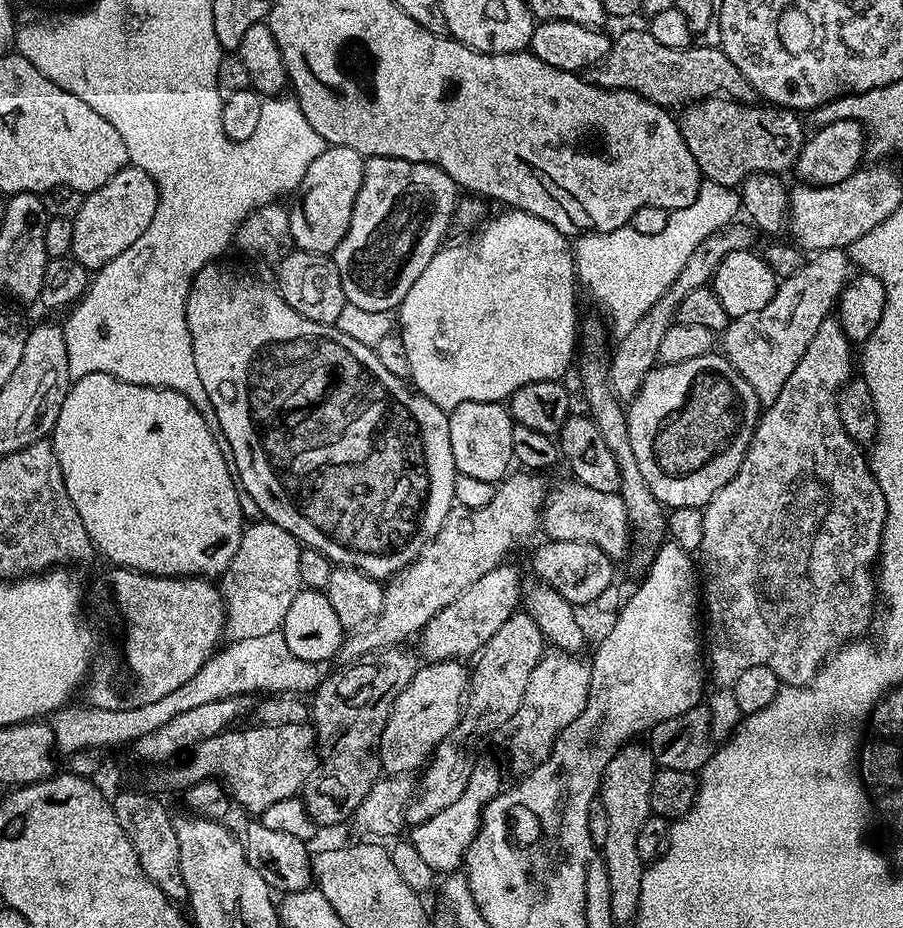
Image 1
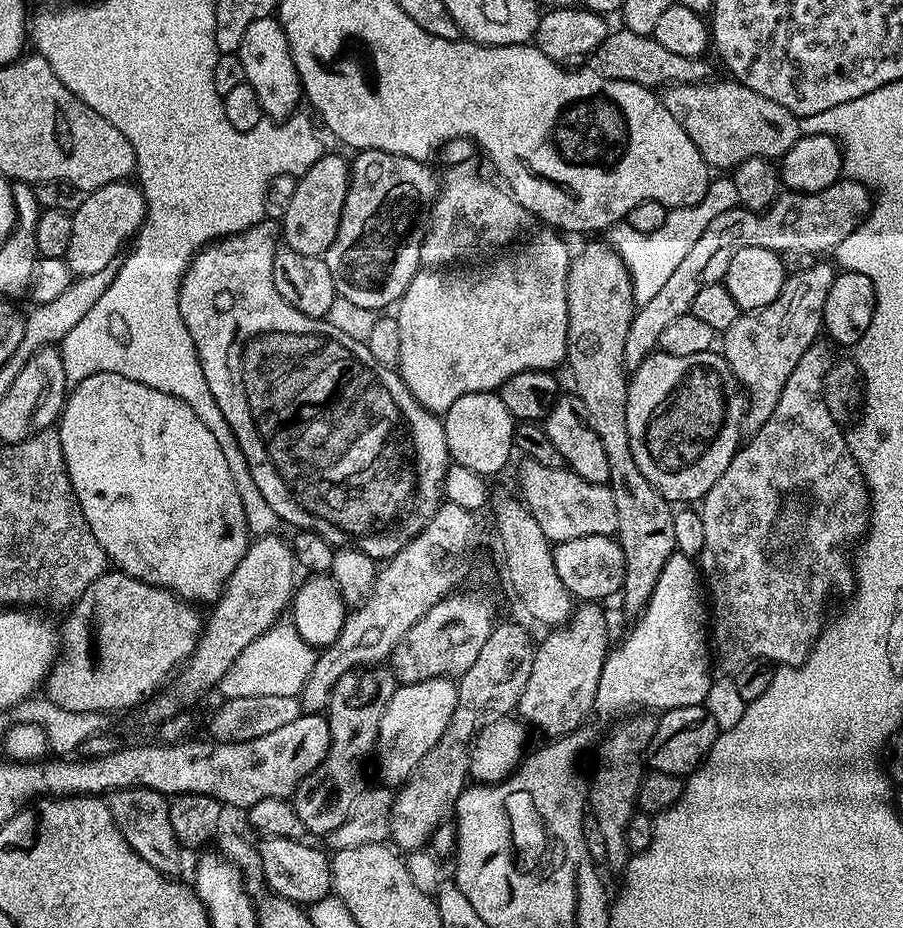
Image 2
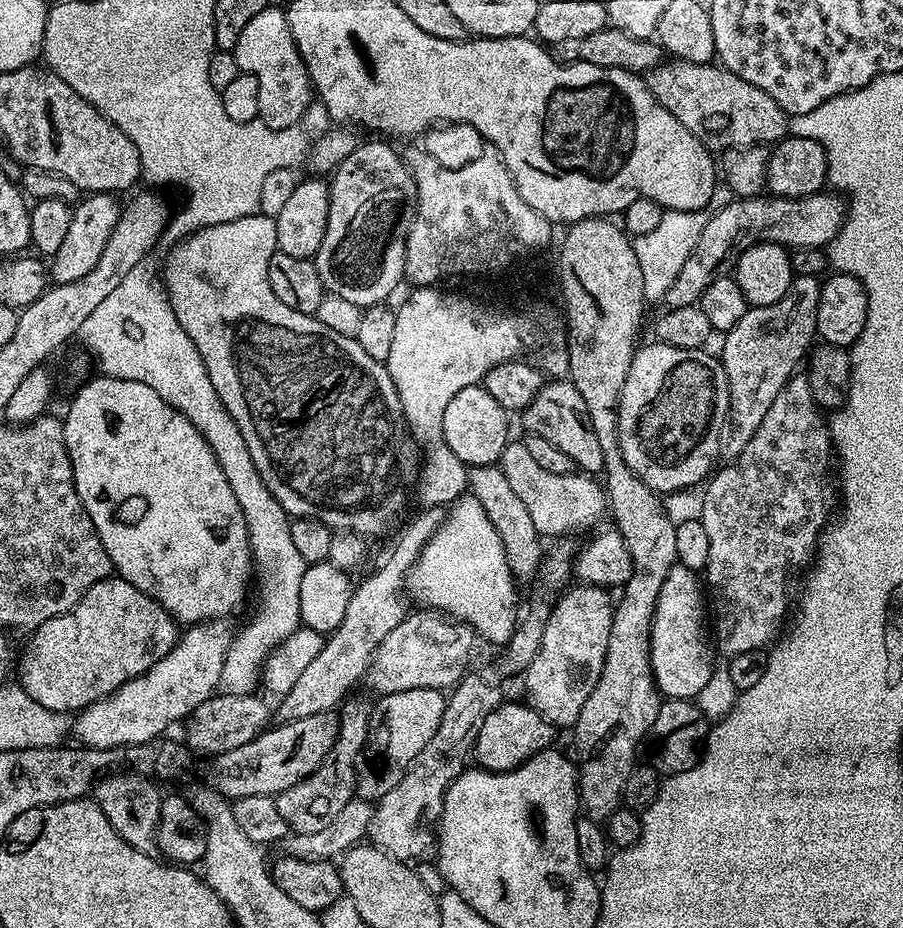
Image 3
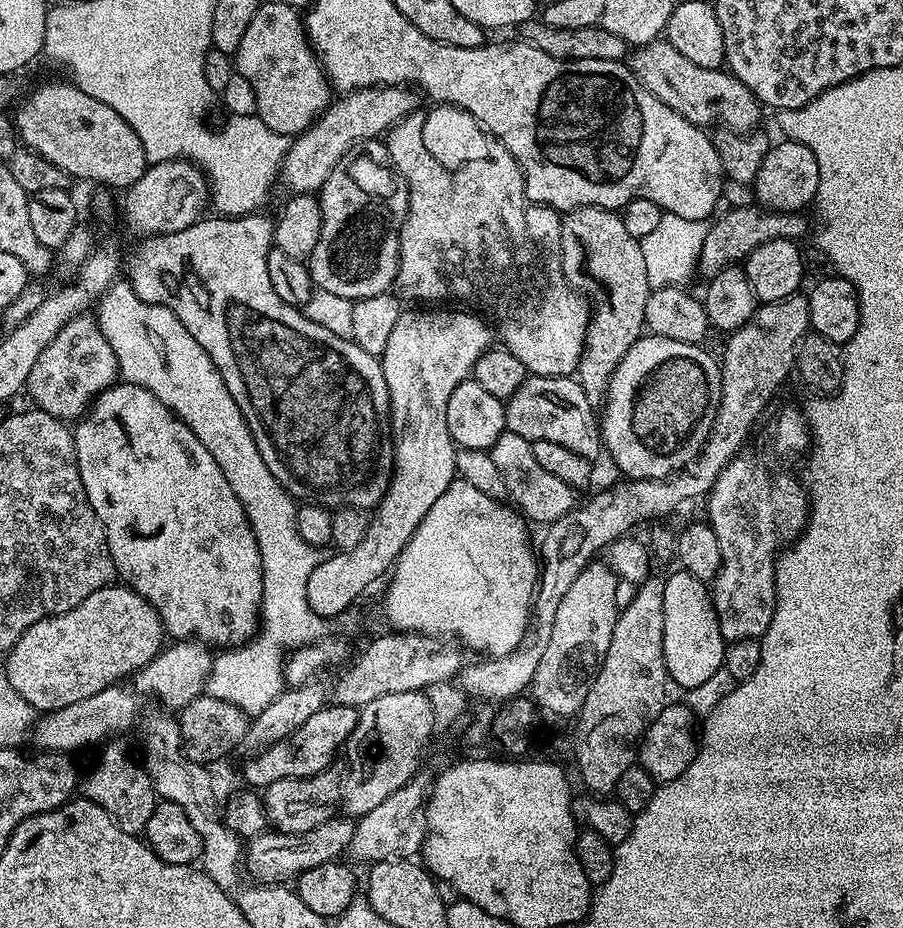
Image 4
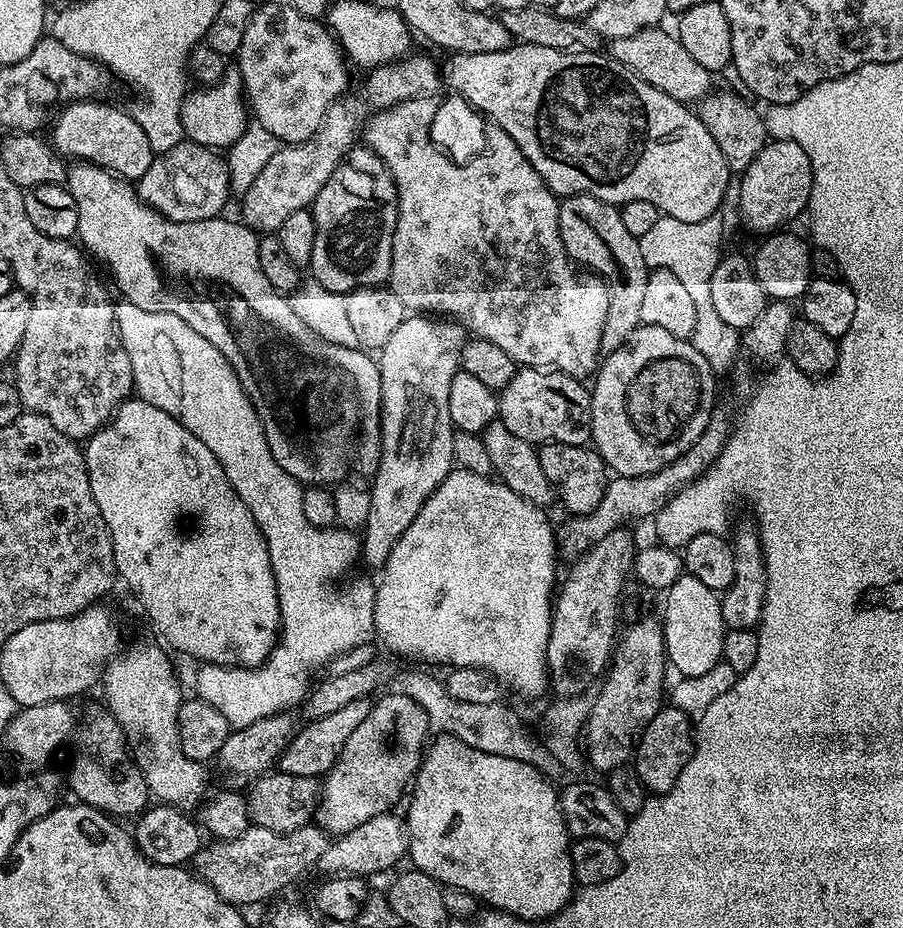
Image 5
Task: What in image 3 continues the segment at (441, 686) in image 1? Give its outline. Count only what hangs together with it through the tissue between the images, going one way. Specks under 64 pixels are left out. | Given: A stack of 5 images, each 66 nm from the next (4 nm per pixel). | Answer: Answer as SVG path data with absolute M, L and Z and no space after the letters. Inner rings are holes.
M423 688L380 696L377 701L372 710L372 724L368 728L368 740L362 753L362 771L358 776L359 795L369 802L375 802L394 790L394 786L402 782L414 758L418 758L422 746L434 738L434 730L438 730L444 717L446 696L439 688Z

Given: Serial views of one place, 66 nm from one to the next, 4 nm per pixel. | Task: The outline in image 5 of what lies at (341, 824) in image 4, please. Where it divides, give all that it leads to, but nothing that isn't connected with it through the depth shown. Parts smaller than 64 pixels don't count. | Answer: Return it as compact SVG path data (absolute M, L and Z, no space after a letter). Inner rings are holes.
M249 826L246 834L242 834L238 838L209 843L209 848L208 845L201 847L196 854L194 868L197 868L195 871L198 873L199 879L205 880L226 903L237 906L260 904L263 900L278 895L283 888L290 887L299 876L306 875L311 868L315 869L319 865L322 854L326 854L329 843L329 833L319 826L305 826L293 832L275 832Z

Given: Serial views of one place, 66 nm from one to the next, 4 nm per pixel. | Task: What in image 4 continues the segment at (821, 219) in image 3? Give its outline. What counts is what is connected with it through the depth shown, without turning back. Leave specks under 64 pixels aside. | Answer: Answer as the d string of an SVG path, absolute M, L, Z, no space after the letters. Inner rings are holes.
M763 206L755 207L732 208L725 216L717 215L711 221L706 242L702 244L702 254L698 265L699 275L711 278L722 270L739 265L747 260L755 248L762 246L762 242L770 242L771 240L799 241L800 236L804 236L808 232L808 220L800 212L773 212Z

